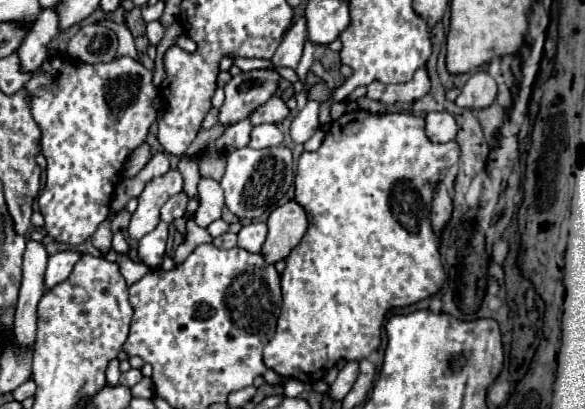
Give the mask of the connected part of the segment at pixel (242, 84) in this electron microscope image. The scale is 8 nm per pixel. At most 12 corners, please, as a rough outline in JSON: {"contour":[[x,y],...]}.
{"contour":[[251,70],[225,86],[219,124],[247,118],[277,90],[279,74]]}

